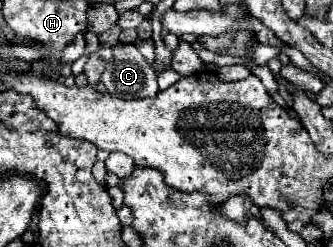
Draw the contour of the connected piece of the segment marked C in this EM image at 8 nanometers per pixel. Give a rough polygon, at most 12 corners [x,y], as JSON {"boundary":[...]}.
{"boundary":[[133,44],[113,46],[101,82],[121,100],[155,98],[157,72]]}

